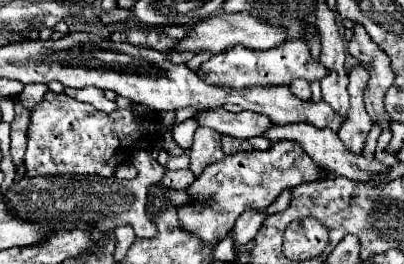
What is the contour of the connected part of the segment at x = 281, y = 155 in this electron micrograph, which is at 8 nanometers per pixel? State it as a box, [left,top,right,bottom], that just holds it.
[177,141,329,243]

